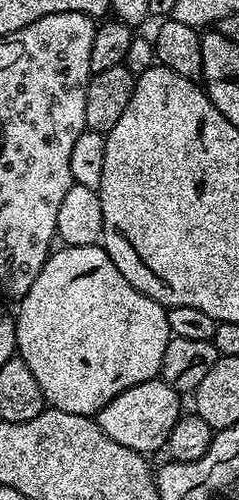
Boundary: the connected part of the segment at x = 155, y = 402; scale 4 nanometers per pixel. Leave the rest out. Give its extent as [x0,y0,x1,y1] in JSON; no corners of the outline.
[94,377,182,453]

